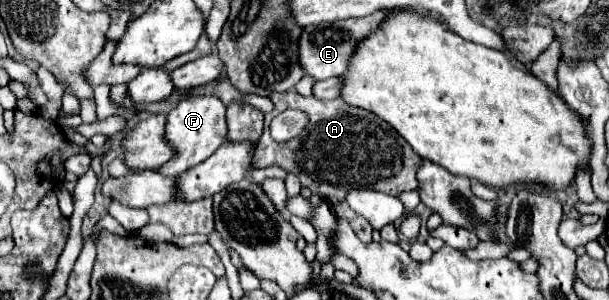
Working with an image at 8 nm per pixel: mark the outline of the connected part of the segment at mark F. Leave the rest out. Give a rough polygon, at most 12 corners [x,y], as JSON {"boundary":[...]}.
{"boundary":[[217,96],[183,98],[169,114],[173,156],[157,170],[177,178],[227,136]]}

